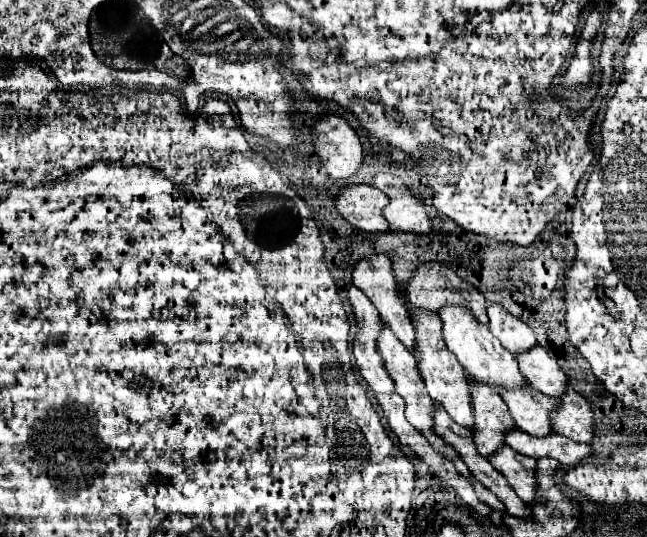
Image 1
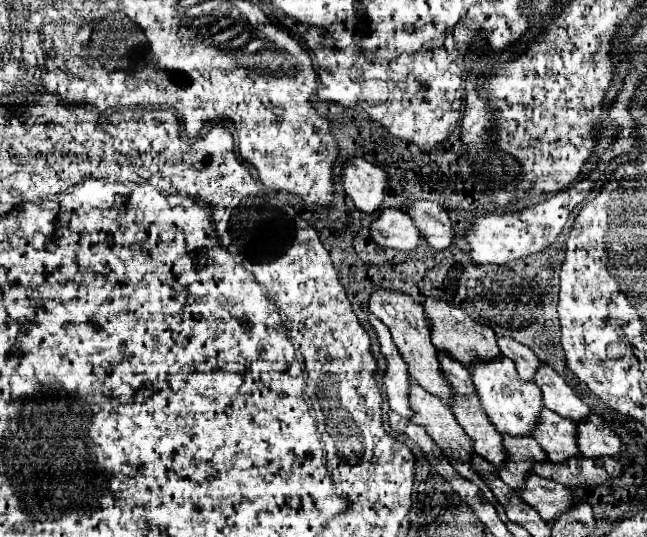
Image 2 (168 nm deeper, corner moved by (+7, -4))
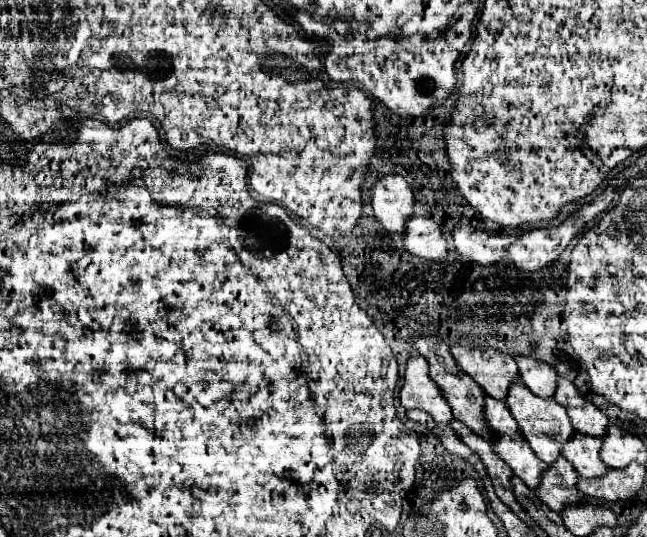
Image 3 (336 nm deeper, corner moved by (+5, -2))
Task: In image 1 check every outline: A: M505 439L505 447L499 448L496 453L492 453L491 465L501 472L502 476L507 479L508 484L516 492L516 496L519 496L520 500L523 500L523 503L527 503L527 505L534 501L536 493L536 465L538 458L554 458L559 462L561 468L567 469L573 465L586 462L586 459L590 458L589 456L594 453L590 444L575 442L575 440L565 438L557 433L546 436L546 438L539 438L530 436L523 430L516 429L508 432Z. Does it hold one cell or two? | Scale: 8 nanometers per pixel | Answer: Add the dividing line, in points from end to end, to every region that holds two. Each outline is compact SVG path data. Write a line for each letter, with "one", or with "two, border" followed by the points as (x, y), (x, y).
A: two, border (506, 445), (509, 445), (519, 453), (536, 459)

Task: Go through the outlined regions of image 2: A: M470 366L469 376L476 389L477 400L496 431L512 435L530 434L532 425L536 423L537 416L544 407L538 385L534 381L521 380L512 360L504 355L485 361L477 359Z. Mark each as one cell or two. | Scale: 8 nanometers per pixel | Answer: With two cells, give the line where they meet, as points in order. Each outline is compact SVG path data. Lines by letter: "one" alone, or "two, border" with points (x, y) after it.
A: one

